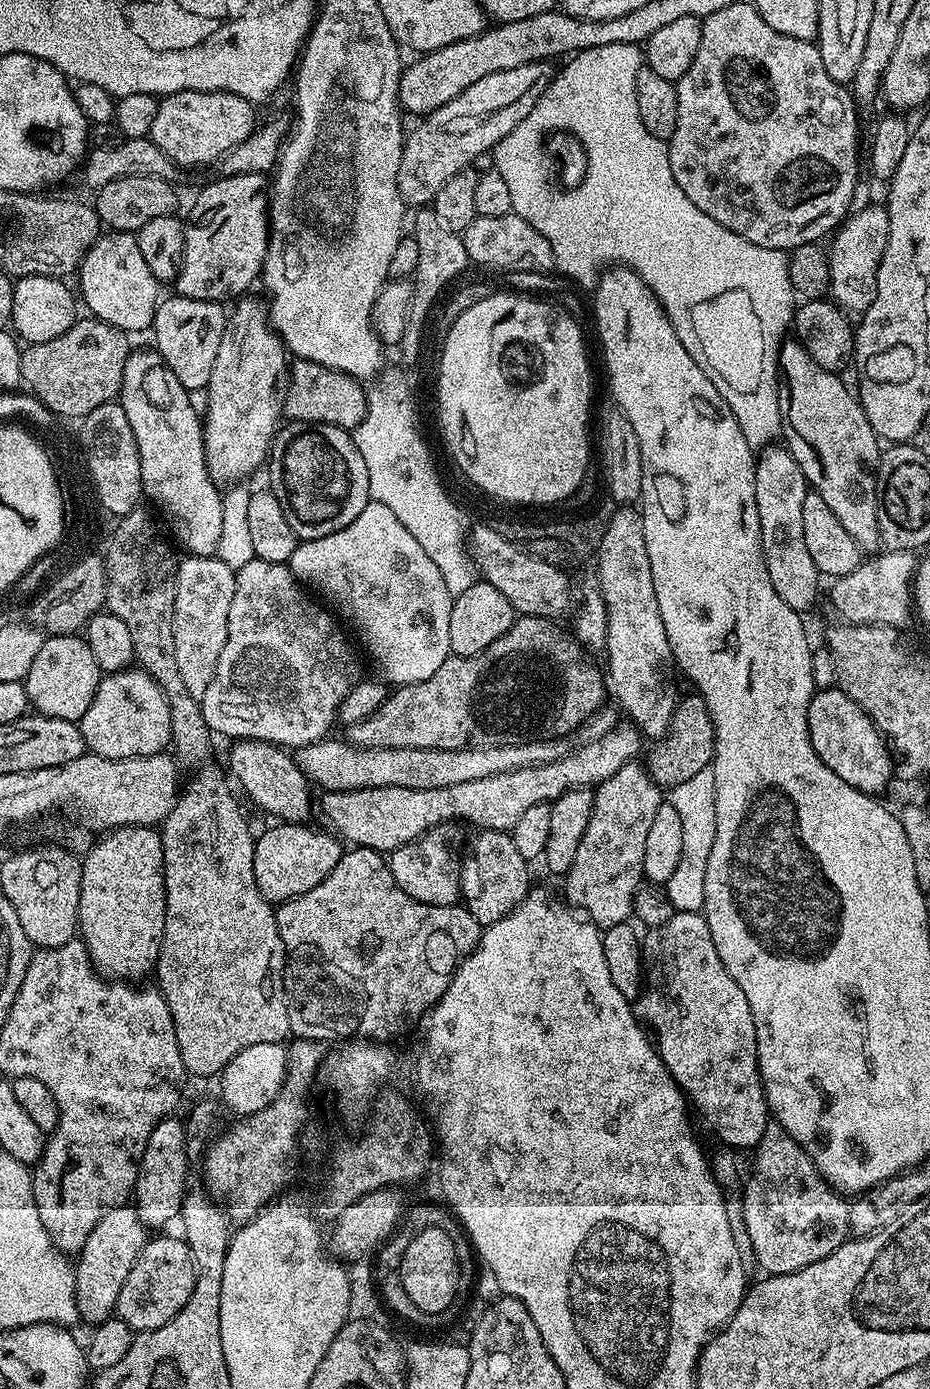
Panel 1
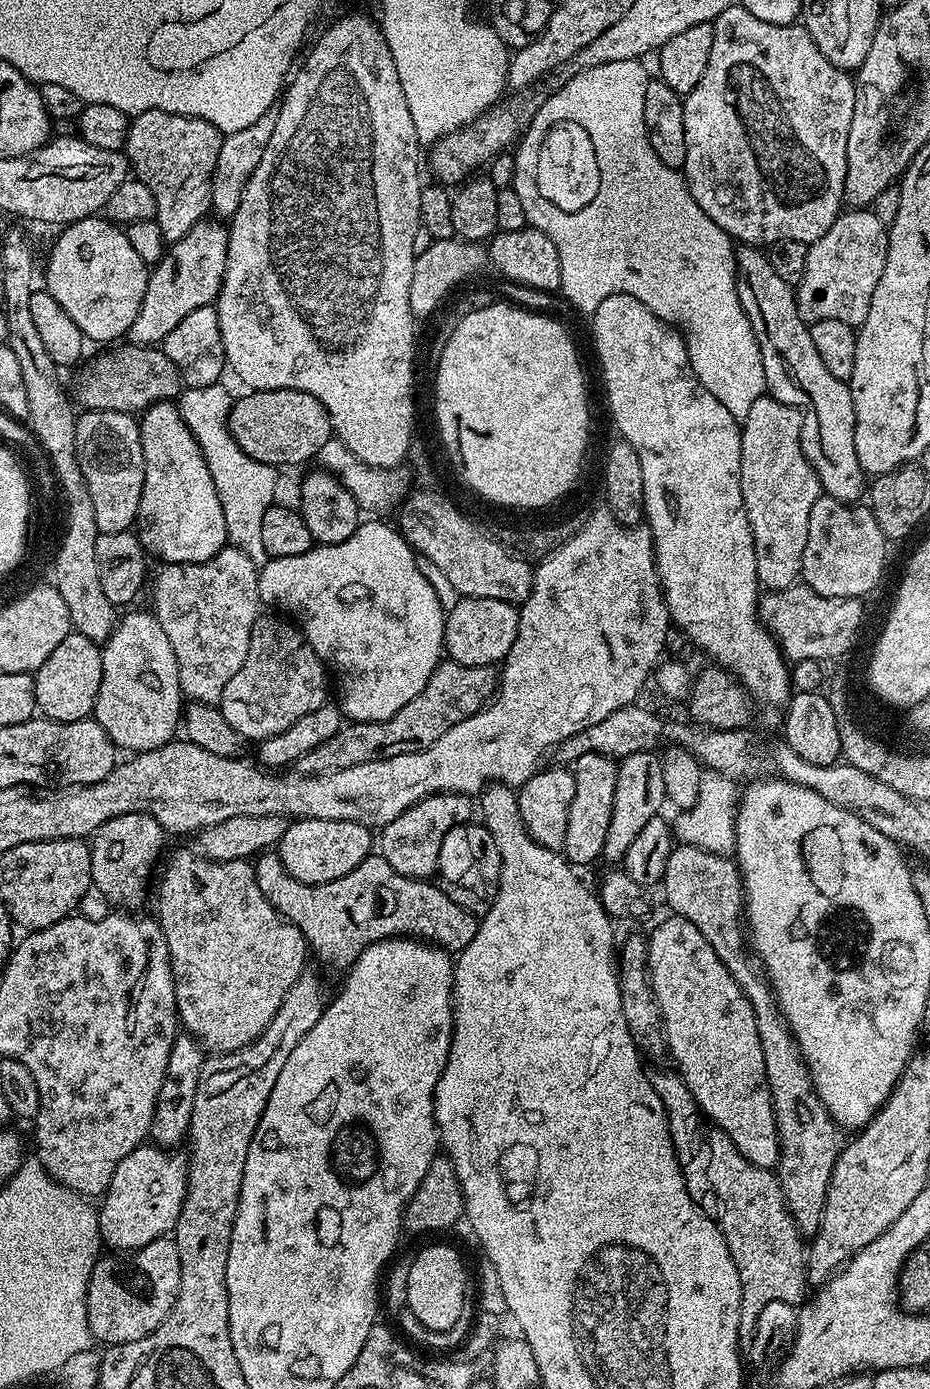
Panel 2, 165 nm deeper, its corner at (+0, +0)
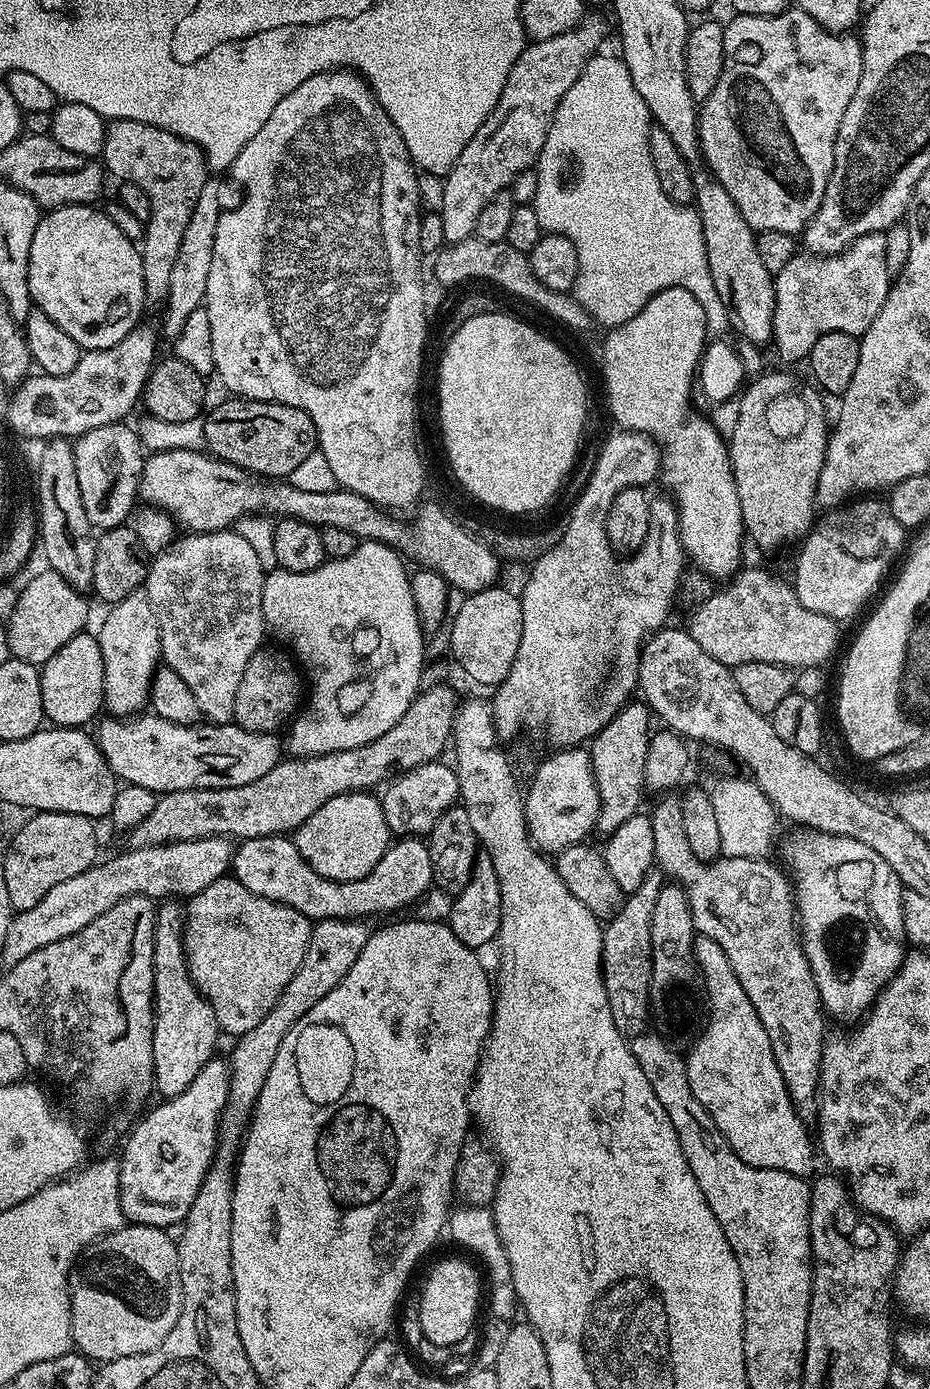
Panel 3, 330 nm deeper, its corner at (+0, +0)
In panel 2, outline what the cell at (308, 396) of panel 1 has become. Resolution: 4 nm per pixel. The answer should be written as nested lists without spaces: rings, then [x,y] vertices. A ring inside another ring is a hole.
[[[302,390],[249,391],[248,396],[231,405],[228,416],[228,432],[234,442],[250,458],[270,465],[304,464],[308,459],[319,457],[322,446],[333,439],[332,423],[328,411],[314,398]]]

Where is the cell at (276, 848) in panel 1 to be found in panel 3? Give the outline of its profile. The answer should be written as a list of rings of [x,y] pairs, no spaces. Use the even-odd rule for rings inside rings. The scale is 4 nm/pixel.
[[[365,790],[330,798],[326,806],[314,810],[314,814],[296,828],[294,843],[298,854],[302,854],[305,862],[322,878],[342,882],[366,878],[366,874],[382,862],[382,854],[386,854],[393,843],[394,834],[388,829],[383,803],[372,795]]]

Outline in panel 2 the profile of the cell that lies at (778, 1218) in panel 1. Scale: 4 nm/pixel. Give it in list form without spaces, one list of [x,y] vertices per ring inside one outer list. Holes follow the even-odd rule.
[[[678,844],[667,859],[661,883],[666,902],[671,908],[669,911],[692,922],[701,932],[702,939],[714,946],[714,954],[718,954],[726,970],[730,970],[734,982],[738,982],[754,1010],[758,1038],[762,1038],[762,1058],[766,1062],[764,1082],[770,1090],[780,1139],[780,1161],[774,1169],[776,1181],[780,1184],[796,1227],[805,1237],[811,1238],[822,1218],[830,1174],[840,1156],[841,1133],[812,1089],[812,1079],[804,1064],[804,1056],[780,1014],[771,984],[761,965],[746,951],[746,932],[742,921],[743,884],[739,865],[729,857],[710,854],[700,847]]]

